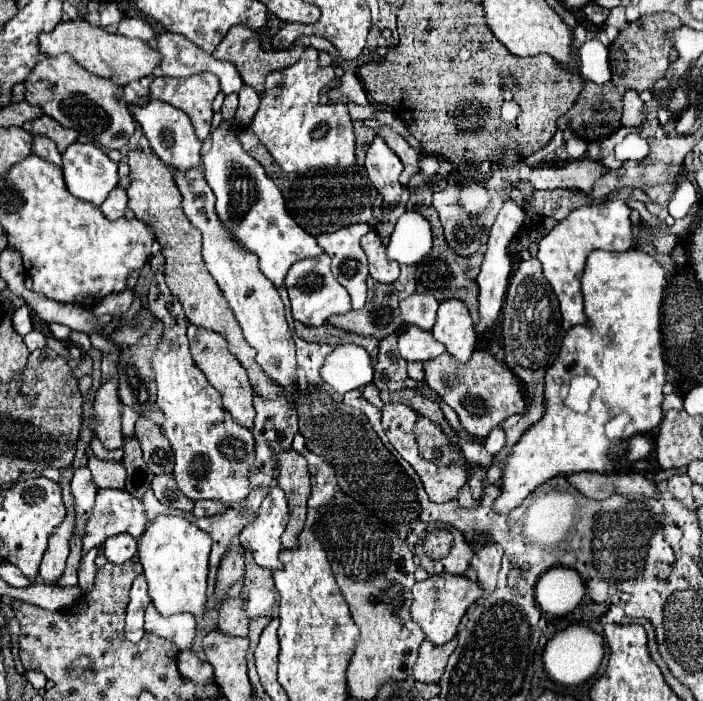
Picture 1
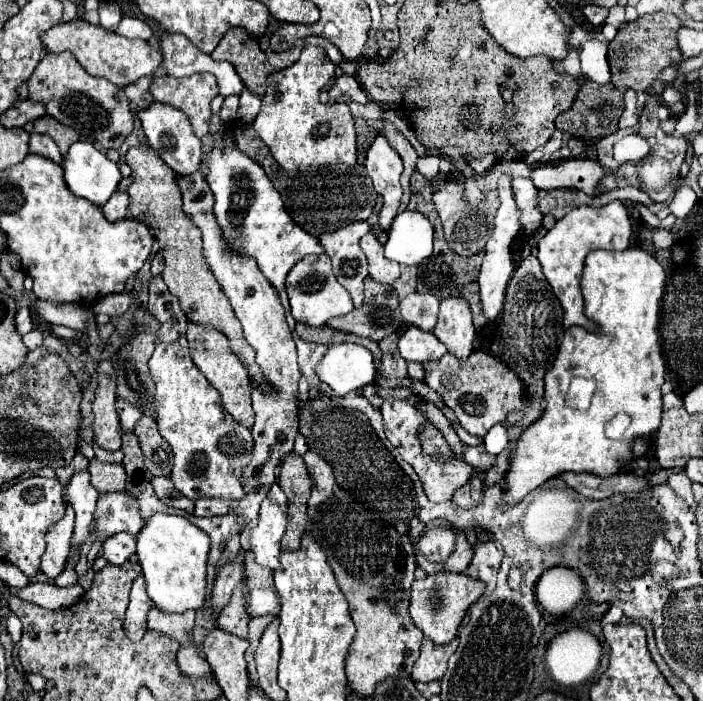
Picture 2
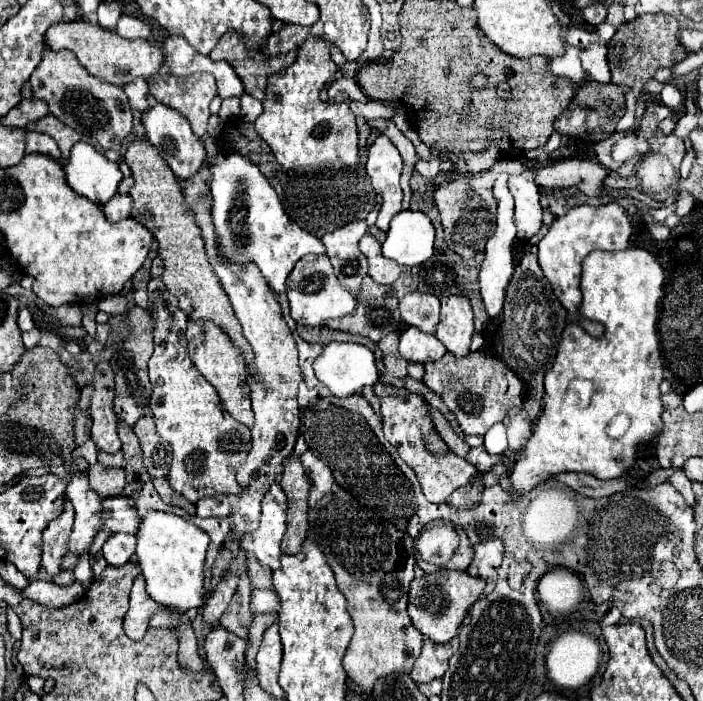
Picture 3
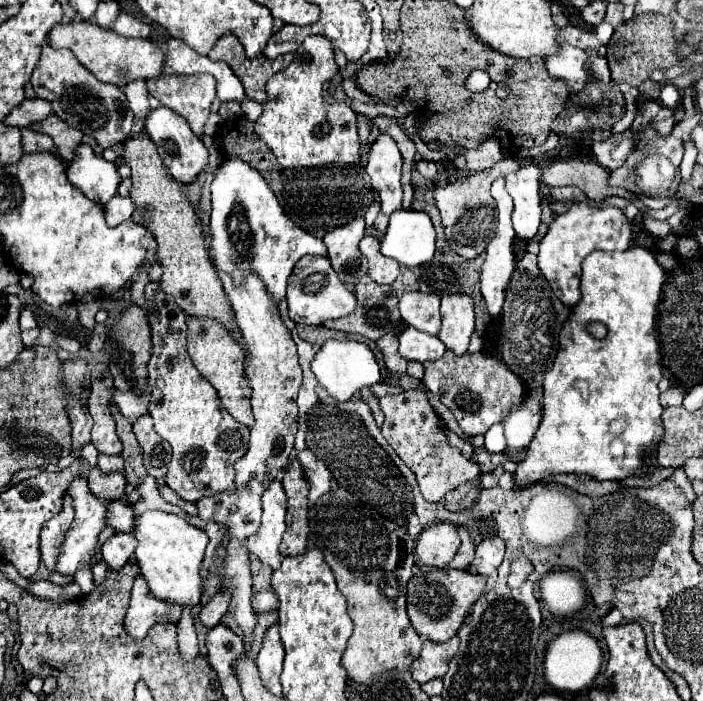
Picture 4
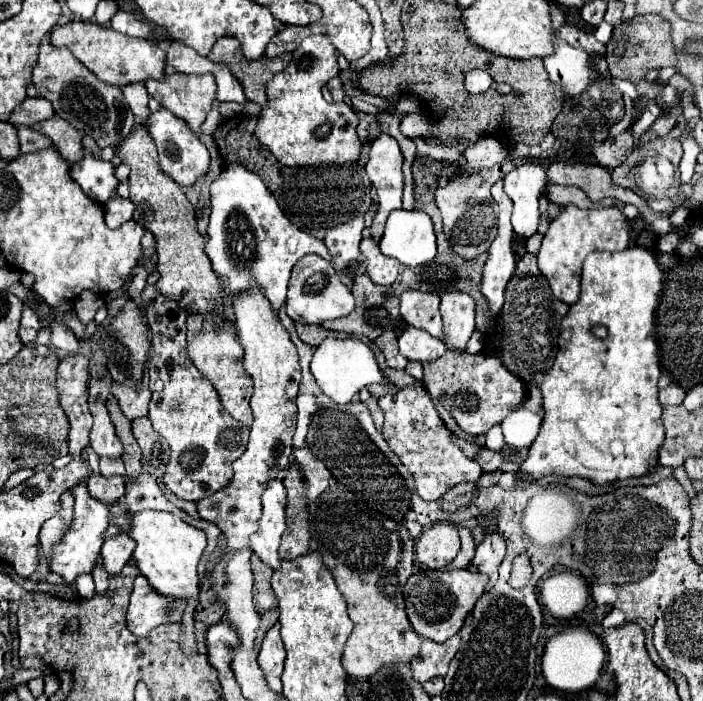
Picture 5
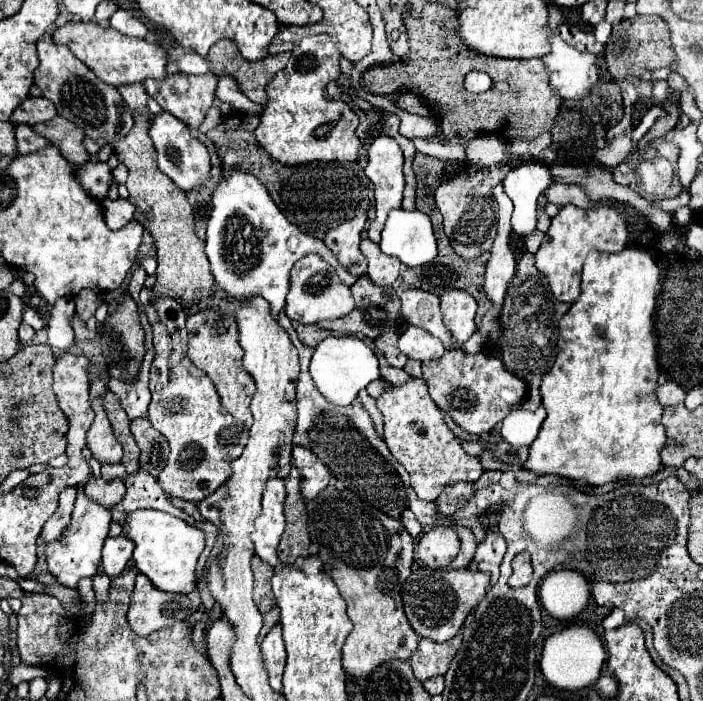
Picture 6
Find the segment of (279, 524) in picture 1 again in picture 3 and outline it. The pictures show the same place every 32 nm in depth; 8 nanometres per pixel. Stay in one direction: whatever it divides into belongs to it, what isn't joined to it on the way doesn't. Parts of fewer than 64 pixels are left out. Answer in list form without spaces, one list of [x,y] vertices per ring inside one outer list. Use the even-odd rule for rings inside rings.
[[[278,482],[262,498],[262,516],[256,532],[244,536],[242,548],[252,552],[262,566],[280,568],[280,542],[286,532],[286,494]]]

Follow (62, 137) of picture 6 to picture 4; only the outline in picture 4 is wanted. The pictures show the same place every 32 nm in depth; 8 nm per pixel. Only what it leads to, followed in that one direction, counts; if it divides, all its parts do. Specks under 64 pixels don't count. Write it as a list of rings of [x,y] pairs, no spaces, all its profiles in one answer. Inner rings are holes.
[[[54,114],[48,116],[48,120],[42,120],[40,124],[36,124],[34,128],[42,134],[48,134],[54,140],[54,144],[58,148],[58,154],[64,162],[74,160],[76,148],[82,142],[82,132],[80,130],[74,130],[72,126],[68,126],[64,120],[60,120]]]

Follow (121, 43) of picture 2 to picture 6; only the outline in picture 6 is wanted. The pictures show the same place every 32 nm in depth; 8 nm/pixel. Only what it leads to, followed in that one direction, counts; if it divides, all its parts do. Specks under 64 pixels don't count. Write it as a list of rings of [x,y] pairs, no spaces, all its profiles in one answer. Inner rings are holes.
[[[68,22],[62,28],[52,32],[52,40],[56,44],[66,44],[72,54],[76,54],[102,82],[112,86],[136,84],[146,78],[164,80],[166,78],[166,62],[168,52],[160,44],[150,44],[140,38],[126,38],[112,28],[102,28],[96,22]]]

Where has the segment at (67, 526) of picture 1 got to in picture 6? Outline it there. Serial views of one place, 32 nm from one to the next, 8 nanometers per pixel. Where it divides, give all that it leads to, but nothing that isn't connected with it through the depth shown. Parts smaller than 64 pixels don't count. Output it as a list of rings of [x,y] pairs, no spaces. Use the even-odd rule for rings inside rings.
[[[68,486],[60,492],[60,500],[58,500],[58,508],[56,512],[48,518],[48,522],[44,524],[42,528],[42,540],[48,542],[48,540],[54,540],[58,538],[64,528],[68,526],[68,520],[70,520],[70,514],[72,514],[72,506],[74,506],[74,500],[76,500],[76,486]]]

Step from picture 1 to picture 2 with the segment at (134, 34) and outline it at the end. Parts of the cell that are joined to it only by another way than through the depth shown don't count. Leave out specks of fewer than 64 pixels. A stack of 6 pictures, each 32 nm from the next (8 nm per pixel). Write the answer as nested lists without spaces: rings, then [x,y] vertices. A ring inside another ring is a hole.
[[[124,16],[120,20],[118,28],[116,28],[116,34],[124,36],[124,38],[142,38],[142,40],[148,40],[152,36],[152,30],[150,30],[150,26],[144,20]]]

